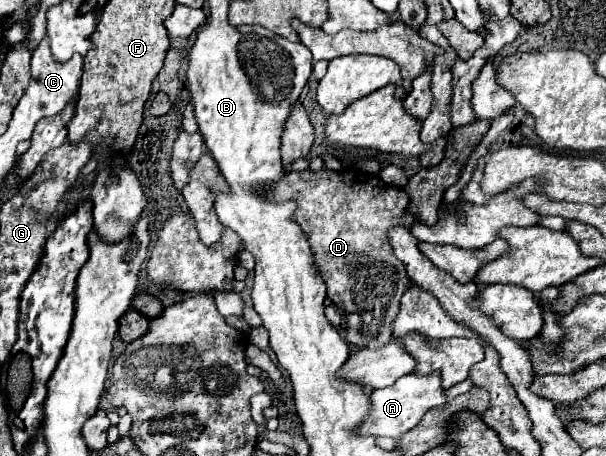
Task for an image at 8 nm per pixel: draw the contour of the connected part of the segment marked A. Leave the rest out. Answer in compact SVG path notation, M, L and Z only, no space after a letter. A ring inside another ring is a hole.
M433 372L433 374L427 374L427 376L405 374L393 386L373 390L369 400L371 400L371 412L369 412L369 418L361 424L359 432L367 434L367 436L391 436L391 438L397 438L397 436L409 432L413 426L417 426L417 422L423 418L423 414L429 408L443 406L447 402L447 396L445 396L445 390L441 390L439 374Z

